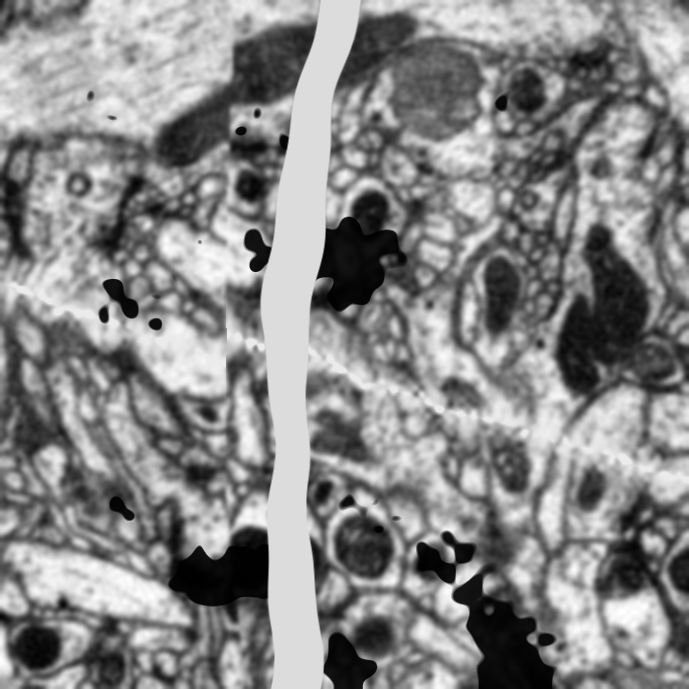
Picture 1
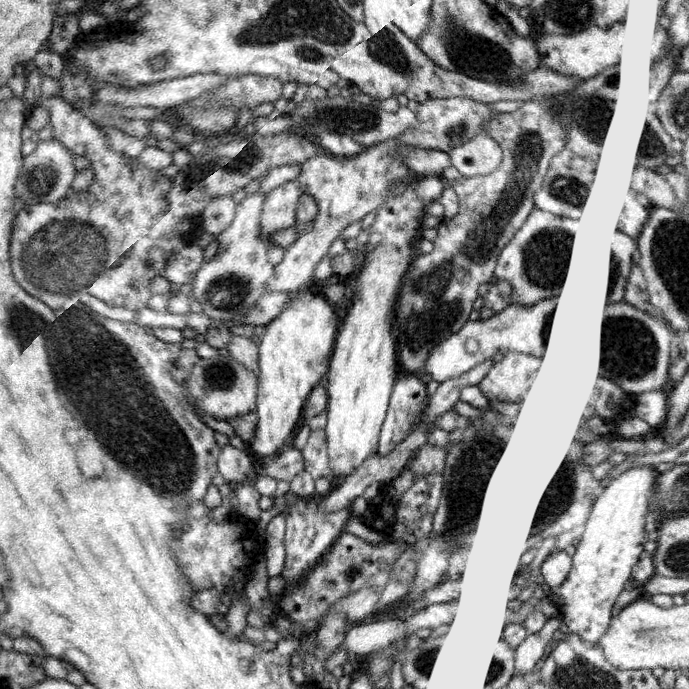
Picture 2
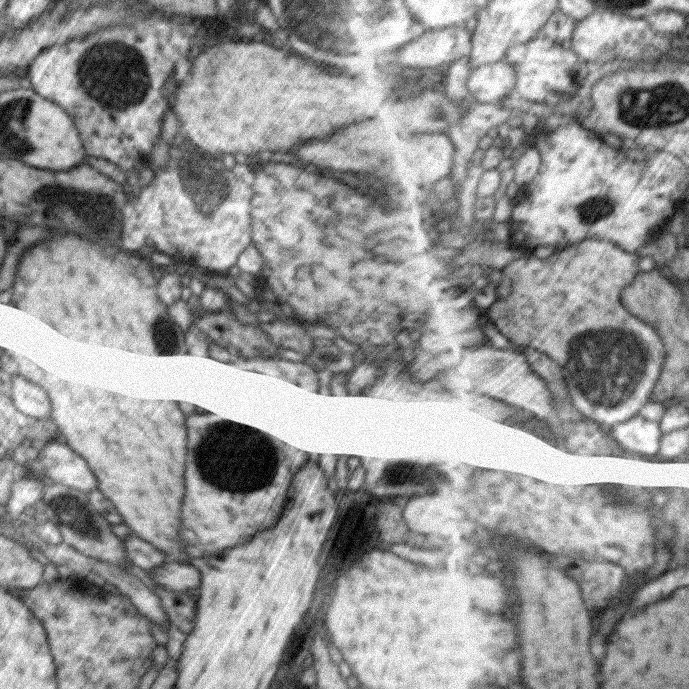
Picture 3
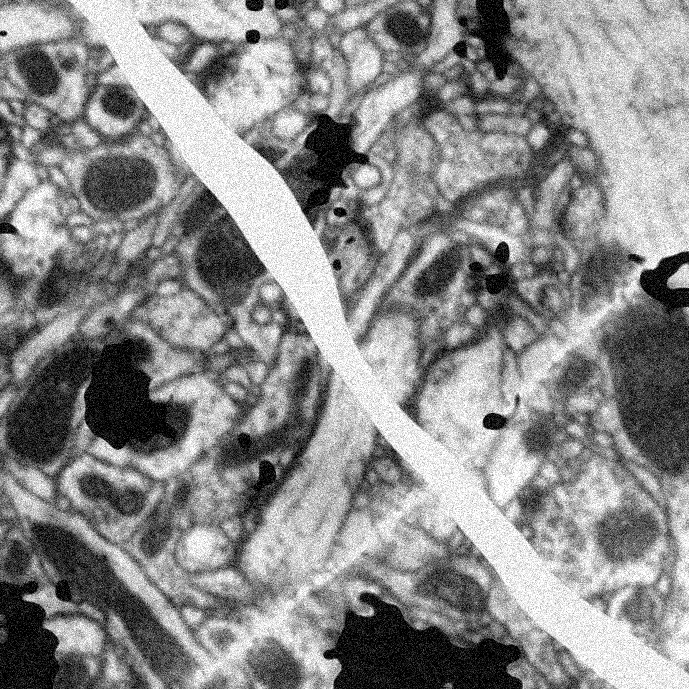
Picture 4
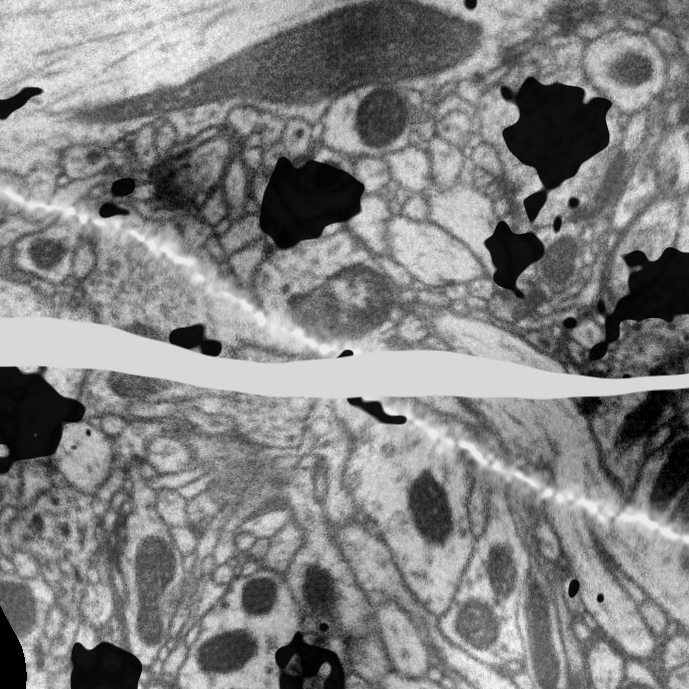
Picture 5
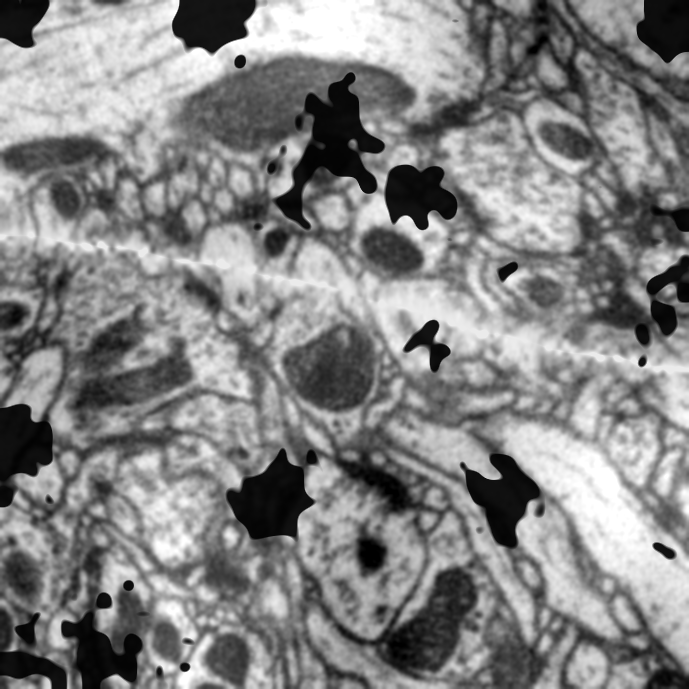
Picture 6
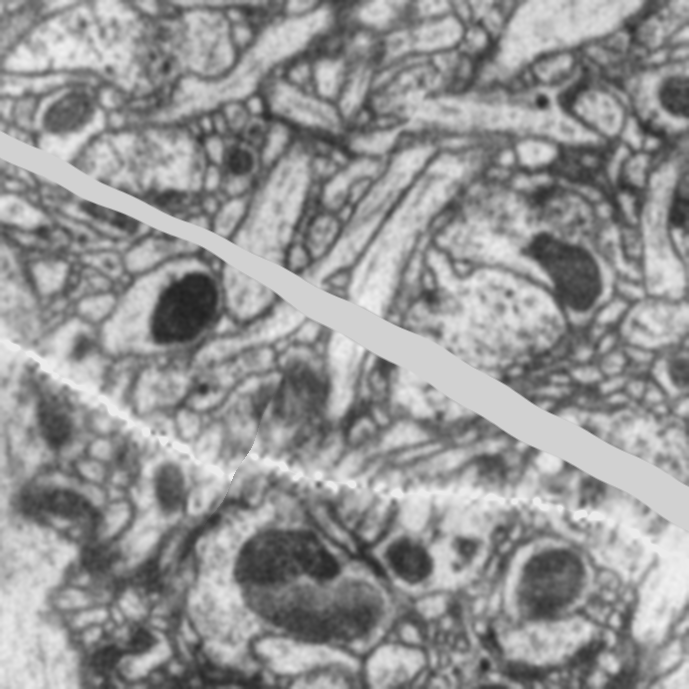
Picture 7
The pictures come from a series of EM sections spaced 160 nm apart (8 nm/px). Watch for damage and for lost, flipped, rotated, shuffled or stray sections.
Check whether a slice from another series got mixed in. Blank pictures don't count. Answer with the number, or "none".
3

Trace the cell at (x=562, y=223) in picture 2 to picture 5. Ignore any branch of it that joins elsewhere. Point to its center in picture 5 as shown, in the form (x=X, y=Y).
(x=425, y=497)

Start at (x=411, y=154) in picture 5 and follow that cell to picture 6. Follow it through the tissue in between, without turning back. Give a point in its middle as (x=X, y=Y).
(x=332, y=210)

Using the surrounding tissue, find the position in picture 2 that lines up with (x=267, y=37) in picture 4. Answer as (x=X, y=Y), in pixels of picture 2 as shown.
(x=585, y=615)

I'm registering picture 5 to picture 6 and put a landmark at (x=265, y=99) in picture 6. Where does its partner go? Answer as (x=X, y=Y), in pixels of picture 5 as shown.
(x=335, y=48)

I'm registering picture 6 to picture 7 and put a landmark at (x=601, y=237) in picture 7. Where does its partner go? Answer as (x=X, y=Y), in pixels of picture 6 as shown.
(x=461, y=660)

